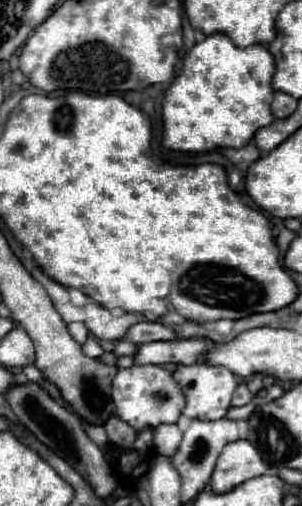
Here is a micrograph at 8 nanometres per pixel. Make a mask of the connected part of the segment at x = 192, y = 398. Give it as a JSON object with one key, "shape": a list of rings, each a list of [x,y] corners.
{"shape":[[[190,364],[190,366],[178,366],[174,372],[174,380],[180,384],[184,396],[186,396],[186,408],[184,416],[188,418],[200,418],[200,420],[220,420],[226,418],[226,412],[230,408],[232,394],[238,386],[236,376],[228,368],[218,368],[210,364]]]}

